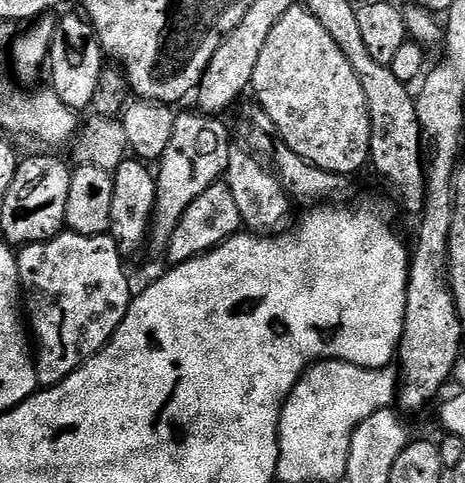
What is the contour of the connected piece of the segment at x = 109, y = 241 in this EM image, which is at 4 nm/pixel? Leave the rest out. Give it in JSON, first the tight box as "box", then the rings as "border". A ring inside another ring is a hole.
{"box":[16,229,131,384],"border":[[[68,229],[45,243],[28,243],[16,252],[16,257],[17,272],[24,292],[23,307],[35,340],[38,384],[44,379],[62,383],[68,375],[75,373],[89,358],[99,354],[108,345],[110,337],[125,319],[131,302],[129,279],[125,276],[126,264],[121,252],[117,250],[117,242],[113,240],[112,234],[80,235]]]}

